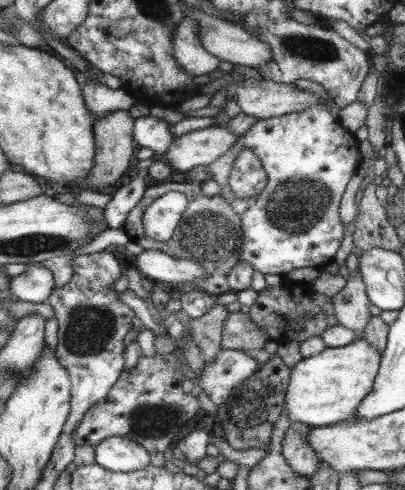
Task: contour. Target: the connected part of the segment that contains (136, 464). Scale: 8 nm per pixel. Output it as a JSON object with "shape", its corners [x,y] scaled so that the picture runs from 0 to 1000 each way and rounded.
{"shape":[[[274,890],[235,910],[232,945],[259,961],[331,963],[363,953],[368,929],[341,902],[309,890]]]}

